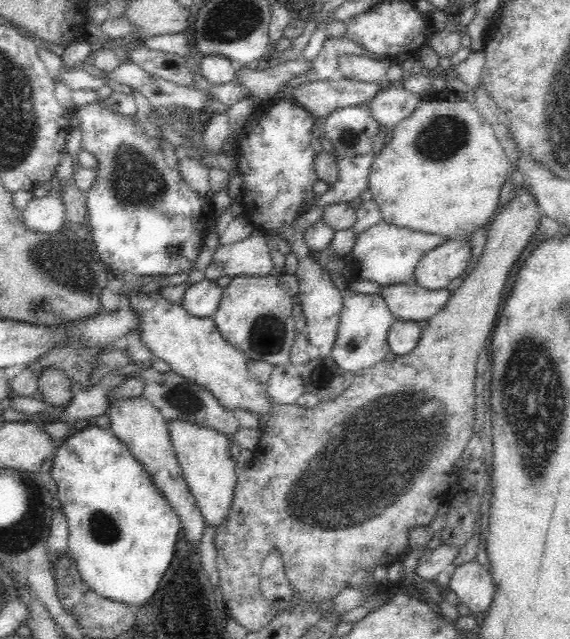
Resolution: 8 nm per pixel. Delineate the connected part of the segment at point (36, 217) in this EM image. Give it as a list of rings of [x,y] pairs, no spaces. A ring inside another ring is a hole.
[[[57,193],[31,199],[19,217],[28,230],[42,234],[58,233],[66,226],[65,205]]]

